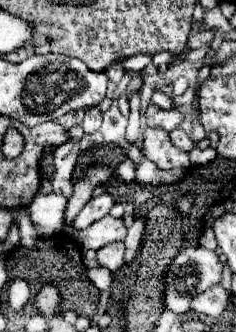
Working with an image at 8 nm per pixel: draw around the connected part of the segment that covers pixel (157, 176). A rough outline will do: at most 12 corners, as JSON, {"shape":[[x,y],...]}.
{"shape":[[128,148],[138,164],[136,182],[172,184],[184,178],[184,170],[162,172],[154,162],[142,158],[140,148]]}

